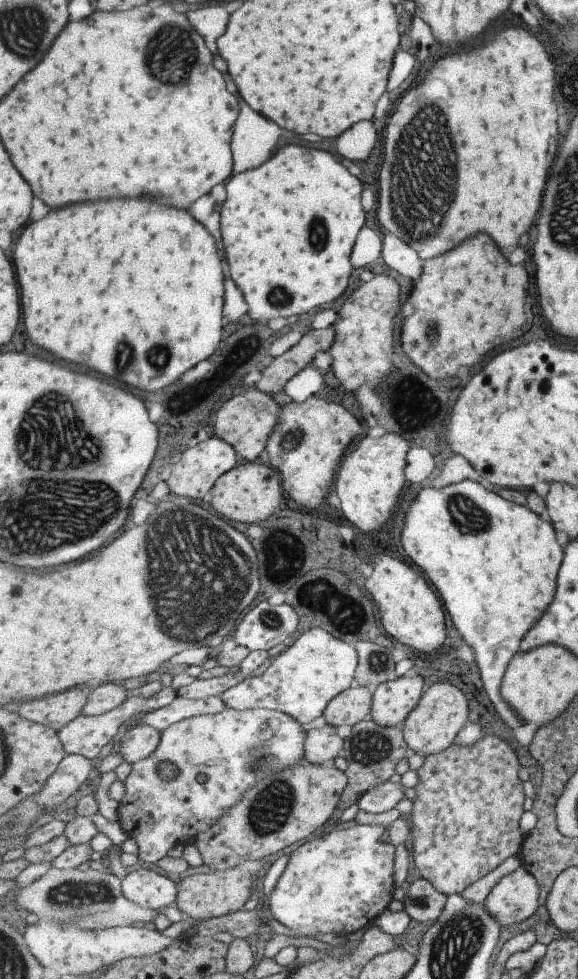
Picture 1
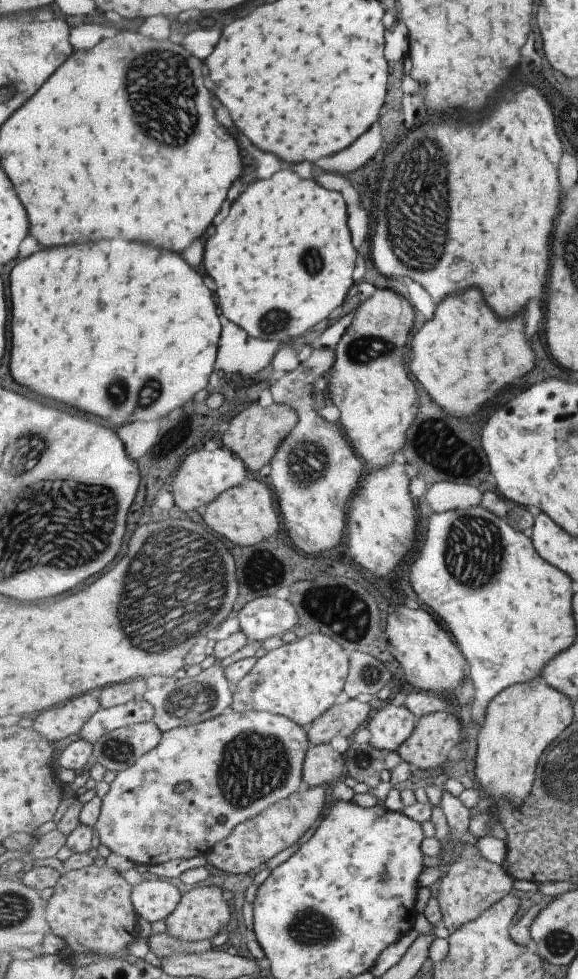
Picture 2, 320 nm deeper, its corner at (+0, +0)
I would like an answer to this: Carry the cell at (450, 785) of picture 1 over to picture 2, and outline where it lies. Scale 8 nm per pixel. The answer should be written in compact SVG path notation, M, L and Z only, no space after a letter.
M471 836L464 840L461 854L441 878L437 898L443 914L443 923L450 932L477 920L495 902L501 902L513 890L515 876L508 872L504 864L497 865L483 858L477 843L478 840Z

